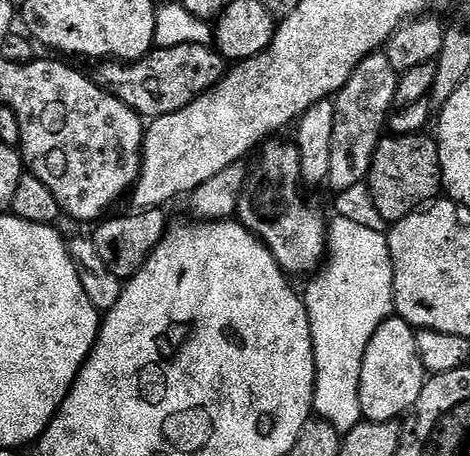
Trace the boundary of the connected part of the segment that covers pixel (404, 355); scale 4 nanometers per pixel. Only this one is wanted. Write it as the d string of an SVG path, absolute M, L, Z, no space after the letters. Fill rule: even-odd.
M400 317L384 319L379 329L375 329L375 337L371 337L363 357L359 385L362 416L370 423L400 420L412 411L415 401L419 401L419 393L423 393L426 378L427 373L417 352L417 331Z

